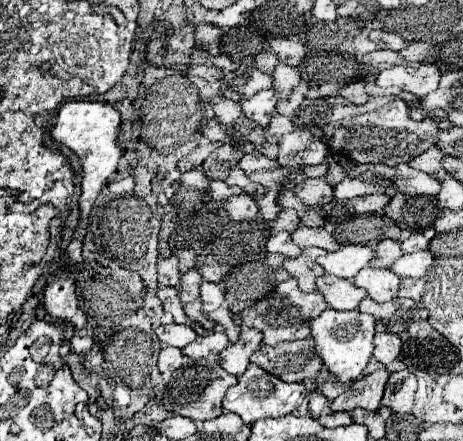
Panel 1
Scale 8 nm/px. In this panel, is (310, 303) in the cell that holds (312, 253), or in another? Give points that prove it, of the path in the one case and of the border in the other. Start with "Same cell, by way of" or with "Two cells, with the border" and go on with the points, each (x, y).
Two cells, with the border (291, 277), (297, 280), (298, 287), (303, 292), (315, 293), (318, 291)

